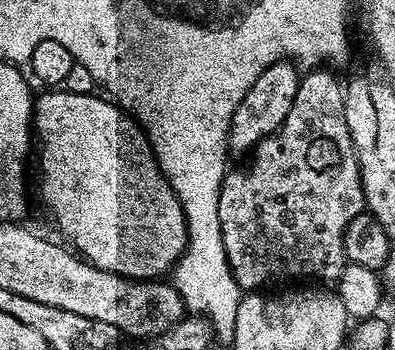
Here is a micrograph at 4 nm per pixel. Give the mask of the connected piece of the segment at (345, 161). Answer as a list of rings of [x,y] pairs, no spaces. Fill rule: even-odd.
[[[315,68],[311,74],[302,79],[299,91],[293,100],[293,108],[289,110],[289,116],[285,118],[281,128],[276,134],[264,138],[250,155],[251,163],[240,170],[228,169],[223,177],[223,187],[219,193],[219,215],[223,225],[223,239],[227,245],[227,256],[231,259],[231,269],[235,271],[235,279],[240,291],[255,292],[260,288],[267,288],[270,282],[283,282],[286,278],[320,278],[320,283],[331,284],[342,276],[343,268],[348,263],[345,256],[345,232],[349,224],[359,214],[364,213],[363,185],[361,184],[361,172],[357,152],[353,148],[353,136],[349,136],[349,124],[345,122],[345,104],[343,103],[344,87],[327,68]]]

